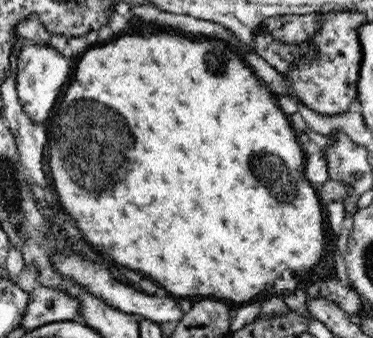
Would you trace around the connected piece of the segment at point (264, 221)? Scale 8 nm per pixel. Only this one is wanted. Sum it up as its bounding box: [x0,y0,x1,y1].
[46,32,326,307]

